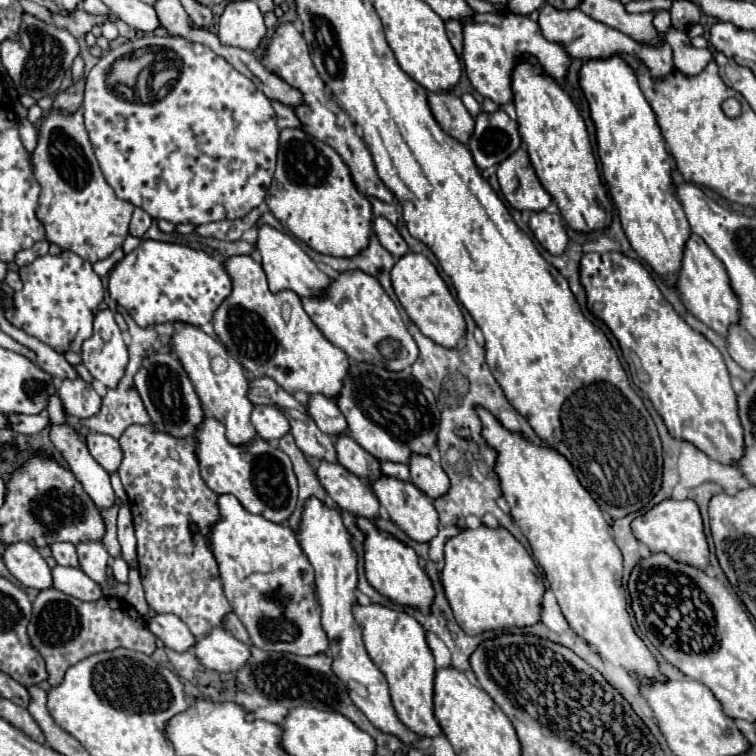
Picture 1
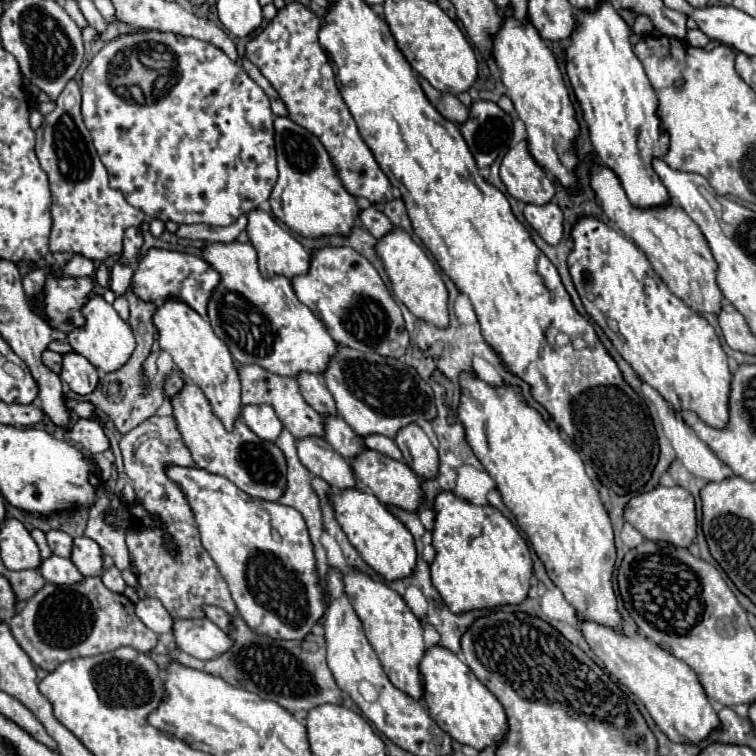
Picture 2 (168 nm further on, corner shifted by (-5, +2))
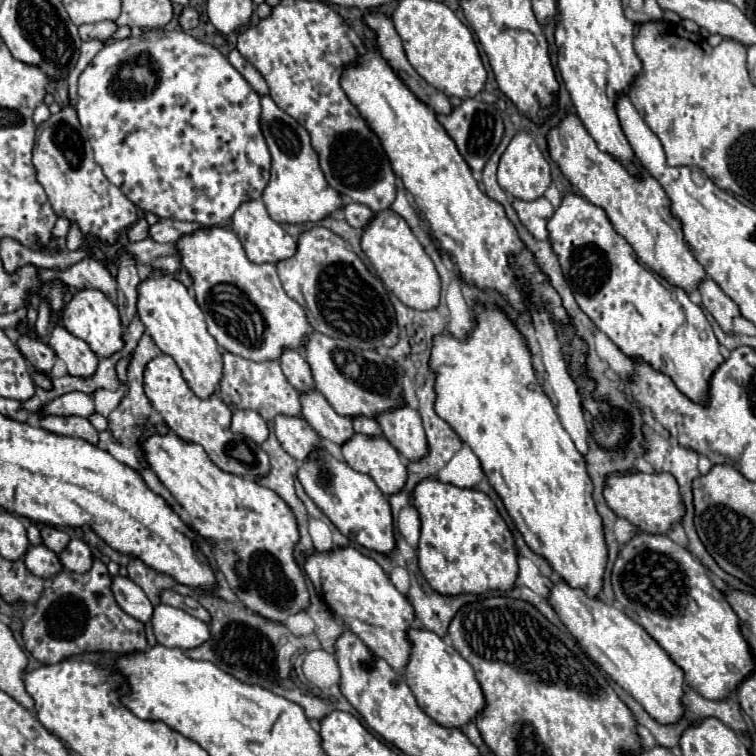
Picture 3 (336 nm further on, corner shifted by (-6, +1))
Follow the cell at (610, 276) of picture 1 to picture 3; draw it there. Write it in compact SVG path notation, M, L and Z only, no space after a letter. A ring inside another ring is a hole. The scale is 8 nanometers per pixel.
M567 194L561 200L561 206L555 210L553 218L549 220L547 230L551 234L553 248L559 256L565 280L573 288L579 308L593 320L593 324L601 332L605 332L609 340L617 344L617 348L625 356L639 356L639 360L651 364L651 368L655 368L657 372L671 376L675 386L689 400L707 406L707 384L711 384L711 372L715 372L715 368L719 368L719 364L723 364L725 358L721 356L719 342L703 310L697 304L693 304L681 288L669 286L665 280L647 270L647 266L639 262L631 244L615 232L607 214L583 196Z

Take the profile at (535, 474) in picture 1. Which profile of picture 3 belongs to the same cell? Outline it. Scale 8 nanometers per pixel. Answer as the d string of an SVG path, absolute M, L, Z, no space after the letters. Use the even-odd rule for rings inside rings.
M477 308L477 312L479 322L465 342L459 342L451 334L433 338L431 368L437 372L435 412L481 460L489 484L501 496L527 546L543 556L565 584L571 588L583 588L587 596L599 596L607 566L607 544L603 536L603 520L595 508L591 480L587 480L585 458L577 452L573 440L561 426L551 400L543 394L521 334L503 312L483 308Z

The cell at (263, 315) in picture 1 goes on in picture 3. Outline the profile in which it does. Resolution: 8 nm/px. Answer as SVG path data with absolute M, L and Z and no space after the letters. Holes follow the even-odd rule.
M203 228L193 234L187 234L177 240L177 248L181 252L181 264L193 278L193 294L205 314L205 322L217 344L241 358L253 360L253 362L267 362L267 360L279 360L279 356L291 348L291 350L303 350L303 344L307 344L307 336L313 332L305 310L291 300L279 280L275 264L253 264L241 240L231 228Z

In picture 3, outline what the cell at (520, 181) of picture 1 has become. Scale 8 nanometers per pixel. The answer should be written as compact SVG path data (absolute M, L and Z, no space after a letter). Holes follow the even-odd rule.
M519 132L507 146L499 162L497 180L507 194L519 200L537 200L549 188L549 164L527 132Z

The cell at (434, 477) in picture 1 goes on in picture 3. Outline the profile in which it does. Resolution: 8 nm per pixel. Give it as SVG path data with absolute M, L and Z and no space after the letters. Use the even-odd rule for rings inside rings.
M405 406L383 412L377 416L377 422L383 430L383 436L409 462L419 460L419 456L427 456L427 436L423 432L423 422L419 420L417 410Z

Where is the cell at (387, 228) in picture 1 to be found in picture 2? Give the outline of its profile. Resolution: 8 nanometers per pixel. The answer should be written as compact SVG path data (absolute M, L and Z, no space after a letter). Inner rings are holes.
M368 207L368 209L362 209L360 211L360 223L366 227L368 233L372 233L376 239L380 239L382 235L386 235L388 231L392 231L392 223L390 219L378 211L376 207Z

